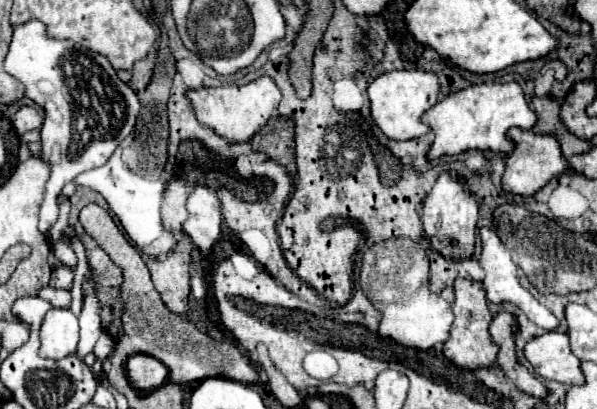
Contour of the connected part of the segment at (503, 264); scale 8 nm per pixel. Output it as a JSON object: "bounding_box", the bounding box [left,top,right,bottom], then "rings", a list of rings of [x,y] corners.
{"bounding_box":[480,228,558,330],"rings":[[[480,228],[480,238],[482,238],[482,254],[480,254],[480,266],[484,270],[484,280],[482,280],[482,286],[484,286],[484,292],[486,292],[486,298],[494,304],[500,304],[500,302],[510,302],[514,304],[516,308],[520,308],[530,322],[534,322],[536,326],[544,328],[544,330],[556,330],[558,328],[558,320],[554,318],[554,314],[548,310],[548,308],[542,308],[540,302],[536,302],[530,292],[526,288],[520,286],[520,280],[518,280],[518,268],[516,264],[512,262],[512,256],[510,256],[510,250],[502,244],[502,240],[496,236],[494,230],[490,228]]]}

